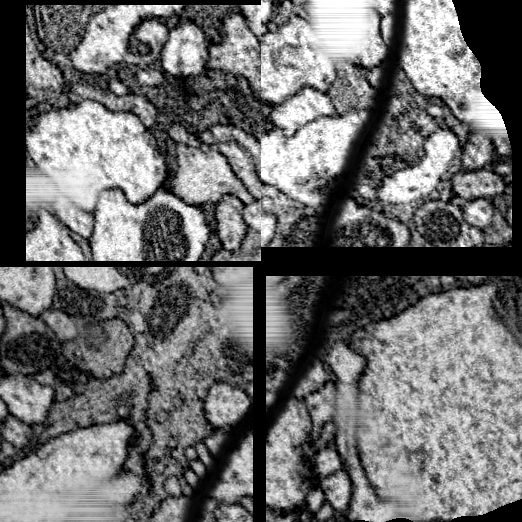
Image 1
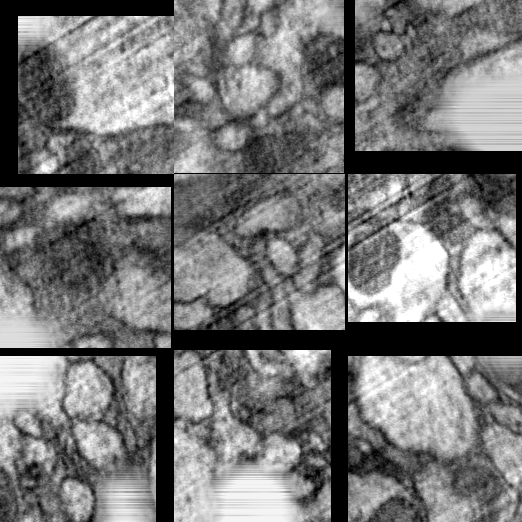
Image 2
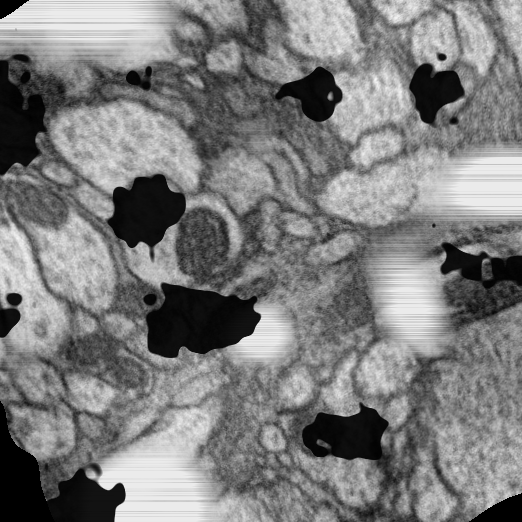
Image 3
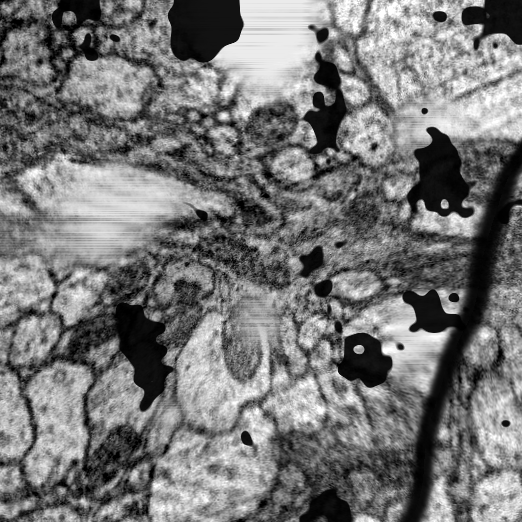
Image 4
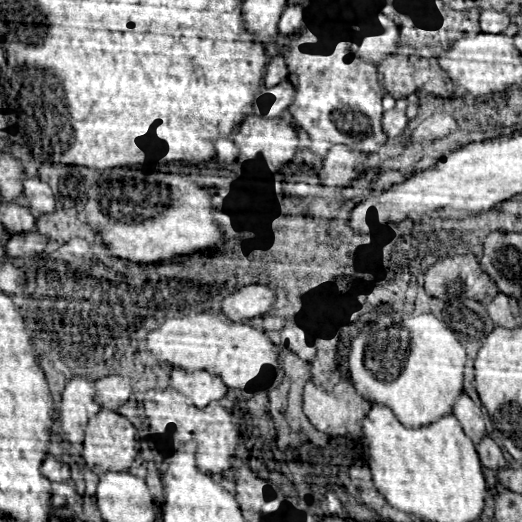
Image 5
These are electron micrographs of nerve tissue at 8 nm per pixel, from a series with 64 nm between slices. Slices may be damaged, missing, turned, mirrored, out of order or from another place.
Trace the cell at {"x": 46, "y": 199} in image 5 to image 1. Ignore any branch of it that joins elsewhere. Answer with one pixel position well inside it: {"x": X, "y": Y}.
{"x": 477, "y": 212}

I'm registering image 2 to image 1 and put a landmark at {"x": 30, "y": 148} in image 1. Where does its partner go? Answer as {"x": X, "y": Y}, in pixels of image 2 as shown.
{"x": 470, "y": 424}

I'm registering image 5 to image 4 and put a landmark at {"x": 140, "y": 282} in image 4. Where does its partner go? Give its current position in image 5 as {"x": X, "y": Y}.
{"x": 500, "y": 265}

